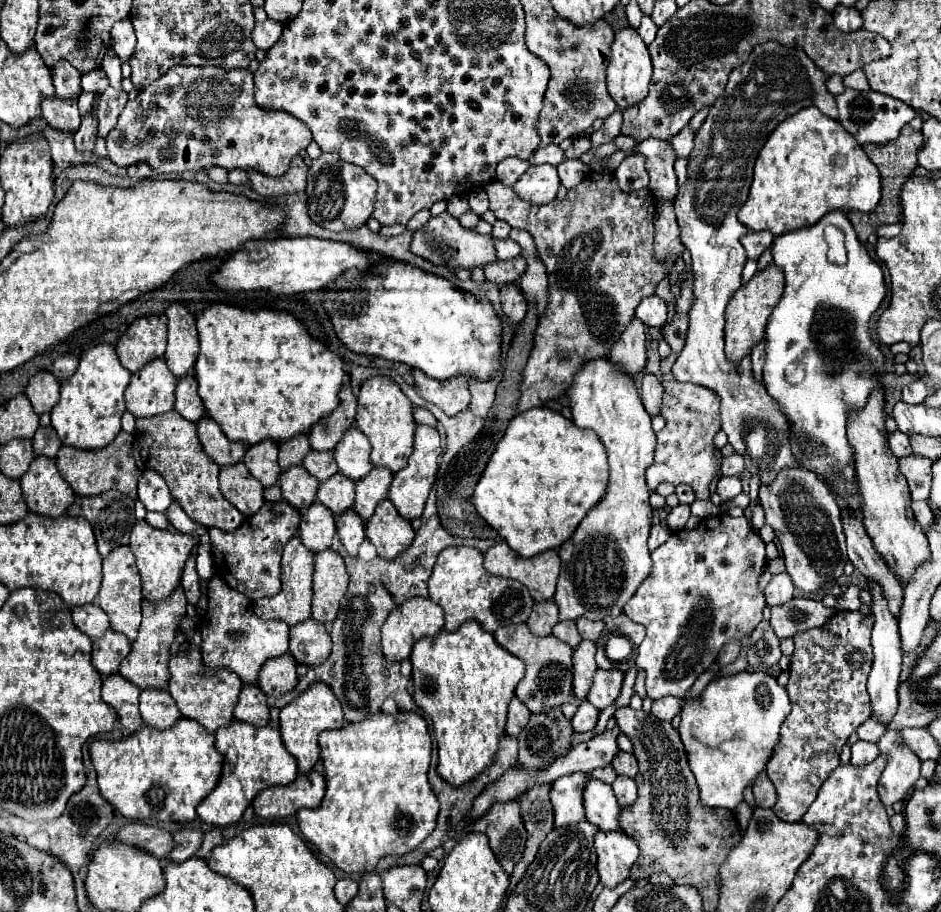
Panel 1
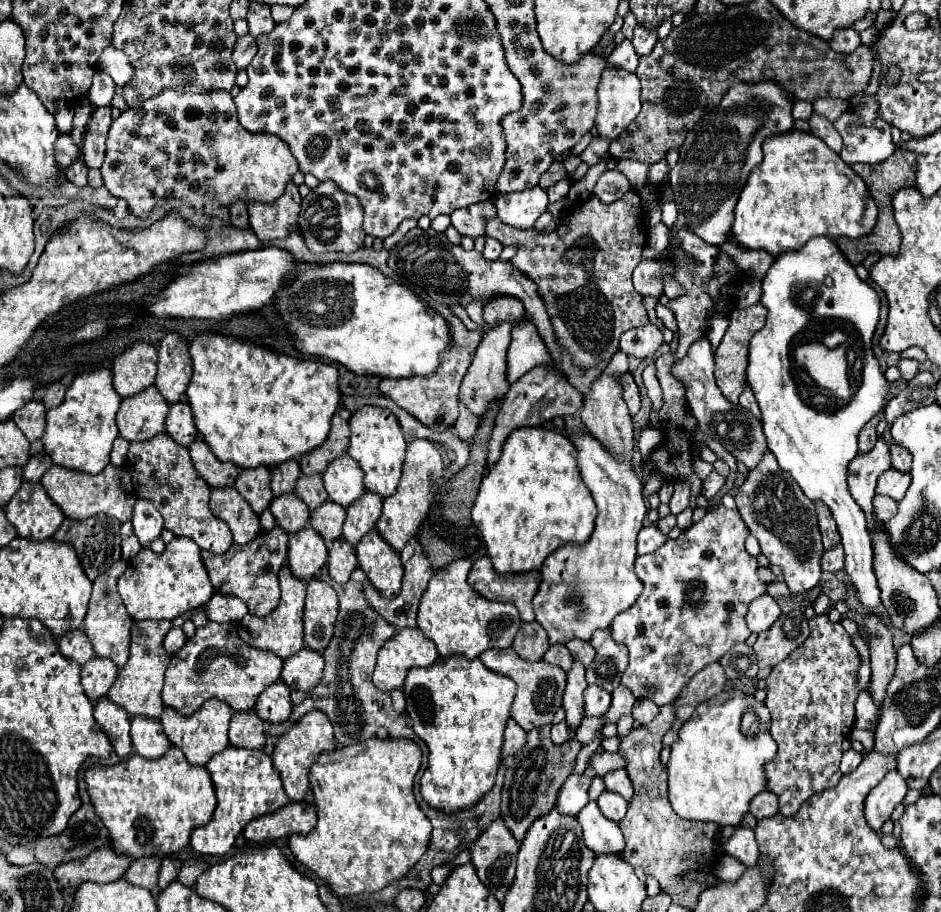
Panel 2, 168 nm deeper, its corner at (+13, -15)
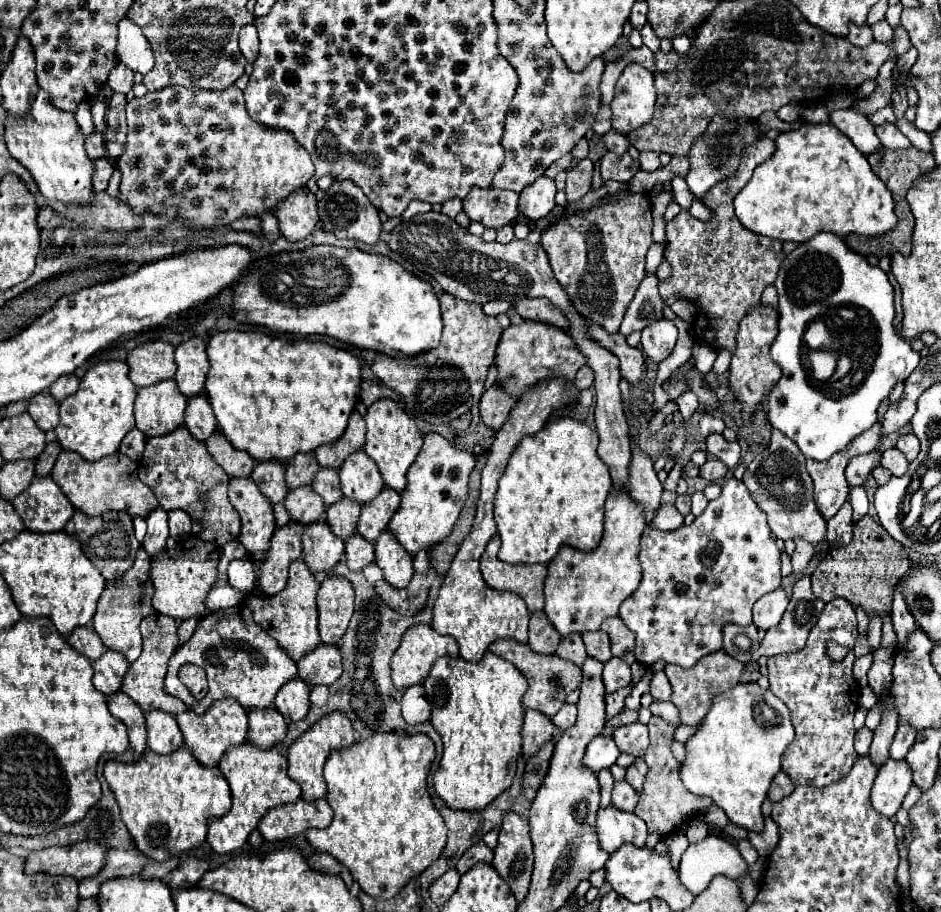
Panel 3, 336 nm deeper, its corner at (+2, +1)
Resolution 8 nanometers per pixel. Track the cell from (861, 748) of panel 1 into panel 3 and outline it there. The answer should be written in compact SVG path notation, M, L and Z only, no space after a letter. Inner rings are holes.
M866 726L860 728L856 732L856 740L854 740L854 748L858 754L866 754L868 748L870 748L870 742L872 742L872 730L868 730Z

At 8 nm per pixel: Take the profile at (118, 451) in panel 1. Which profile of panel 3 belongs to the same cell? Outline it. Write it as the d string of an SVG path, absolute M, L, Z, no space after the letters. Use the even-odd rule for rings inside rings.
M62 452L50 476L68 496L68 500L72 500L74 508L82 510L88 516L98 516L106 510L128 512L130 516L148 516L148 512L158 506L154 492L138 478L138 464L120 452L98 462L84 460L76 452Z

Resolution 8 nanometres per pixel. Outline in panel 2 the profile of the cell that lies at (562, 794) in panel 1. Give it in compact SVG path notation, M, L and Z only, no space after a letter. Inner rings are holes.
M571 774L557 794L557 808L561 814L579 814L579 810L589 802L591 778L585 774Z

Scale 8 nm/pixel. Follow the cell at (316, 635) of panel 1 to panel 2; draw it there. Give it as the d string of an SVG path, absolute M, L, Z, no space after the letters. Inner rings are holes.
M301 648L283 664L281 680L289 688L297 688L303 692L313 690L323 676L323 656L315 650Z

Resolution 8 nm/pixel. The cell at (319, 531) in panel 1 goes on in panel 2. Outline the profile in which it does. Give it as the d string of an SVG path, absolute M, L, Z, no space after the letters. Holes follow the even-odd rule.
M305 526L289 540L287 564L299 580L311 580L319 576L319 570L327 562L327 546L321 536L311 526Z

